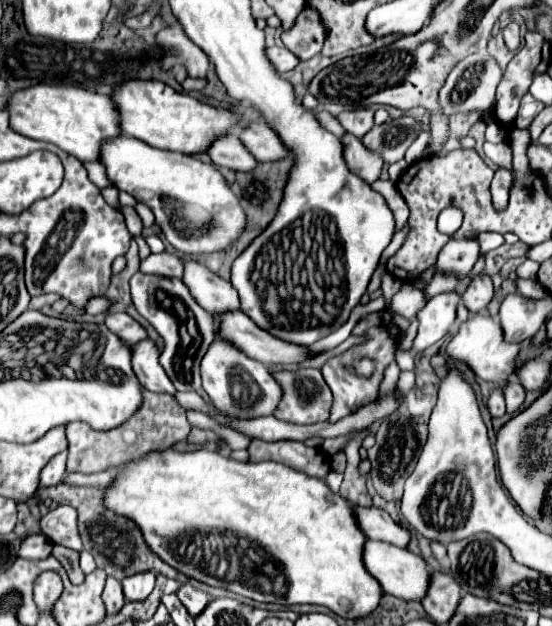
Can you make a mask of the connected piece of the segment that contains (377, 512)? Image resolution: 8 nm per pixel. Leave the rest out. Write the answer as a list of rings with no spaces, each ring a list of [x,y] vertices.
[[[353,506],[355,518],[359,522],[359,530],[369,540],[379,540],[379,542],[391,542],[399,548],[405,548],[409,542],[409,532],[403,530],[399,524],[391,520],[391,516],[381,510],[381,508],[363,508],[363,506]]]

